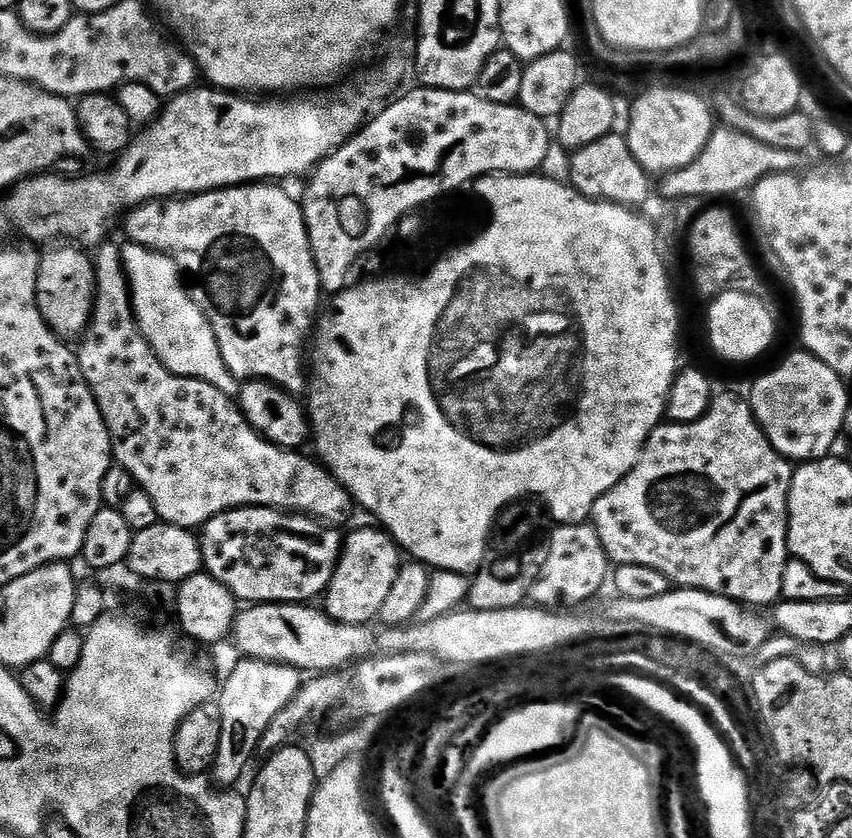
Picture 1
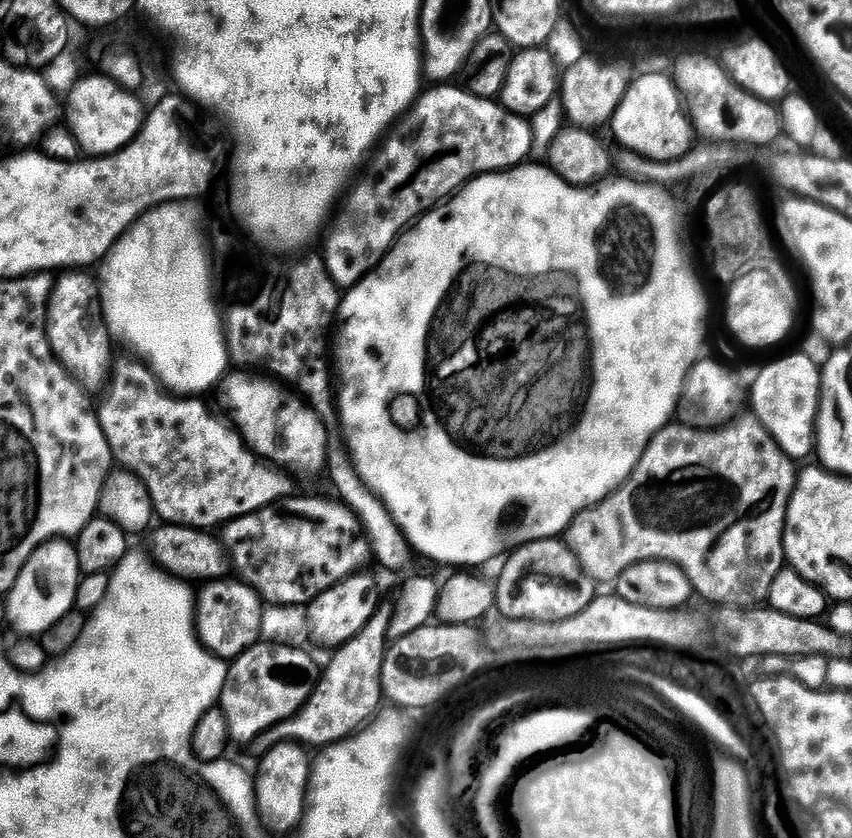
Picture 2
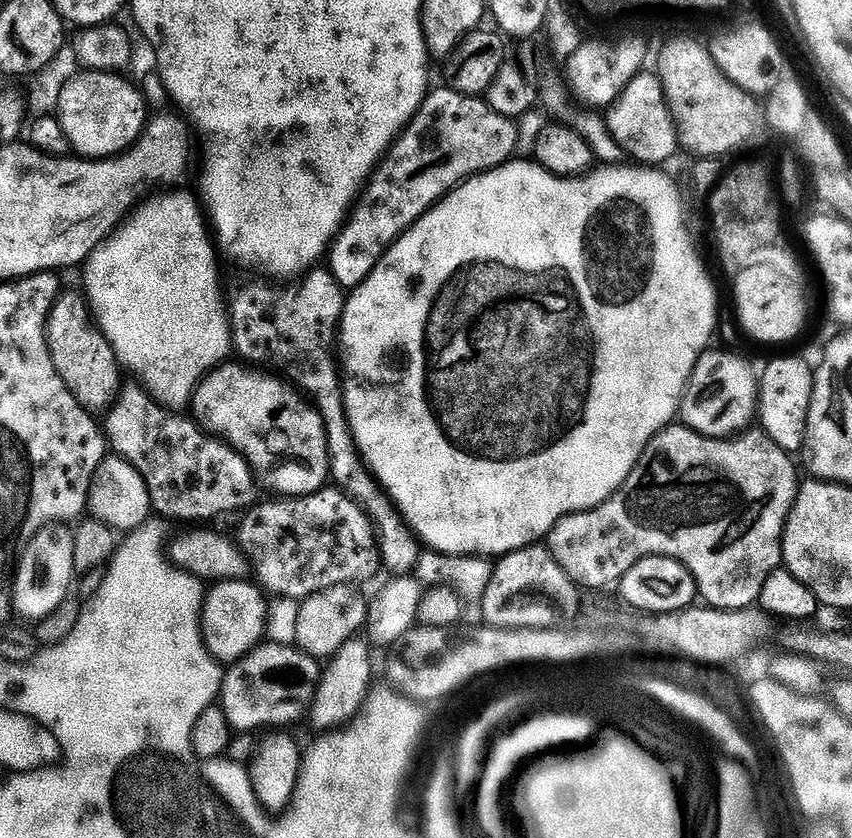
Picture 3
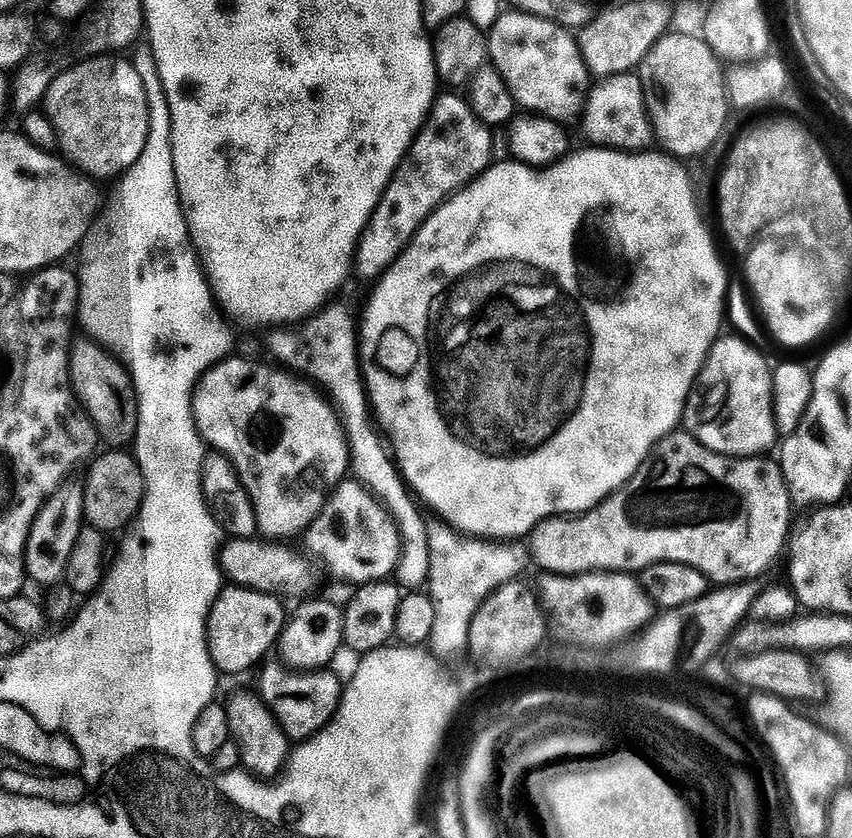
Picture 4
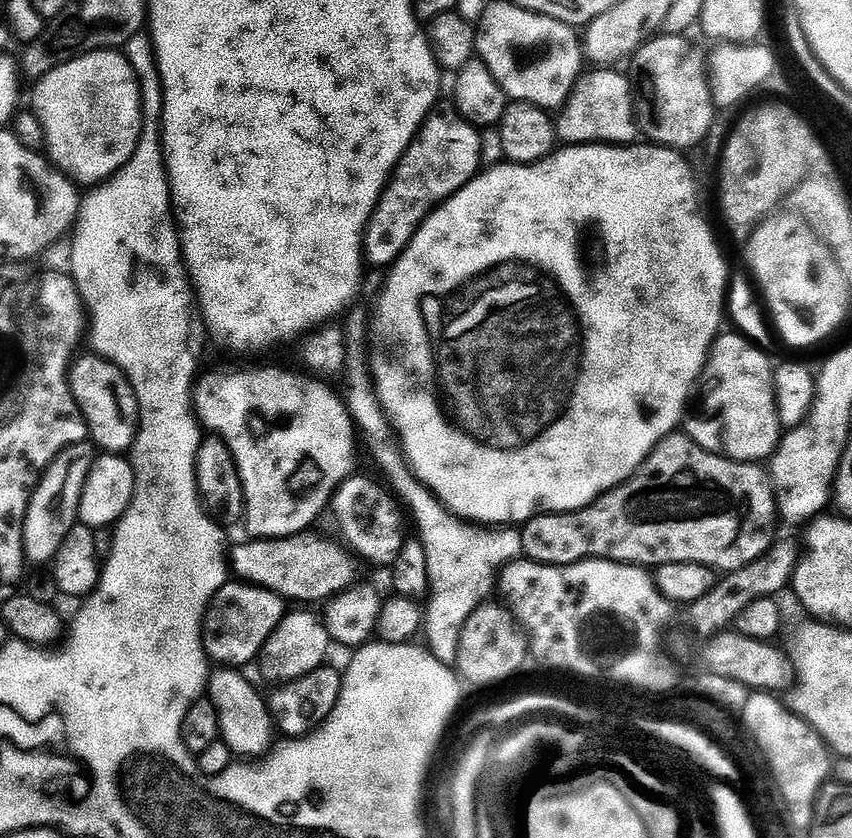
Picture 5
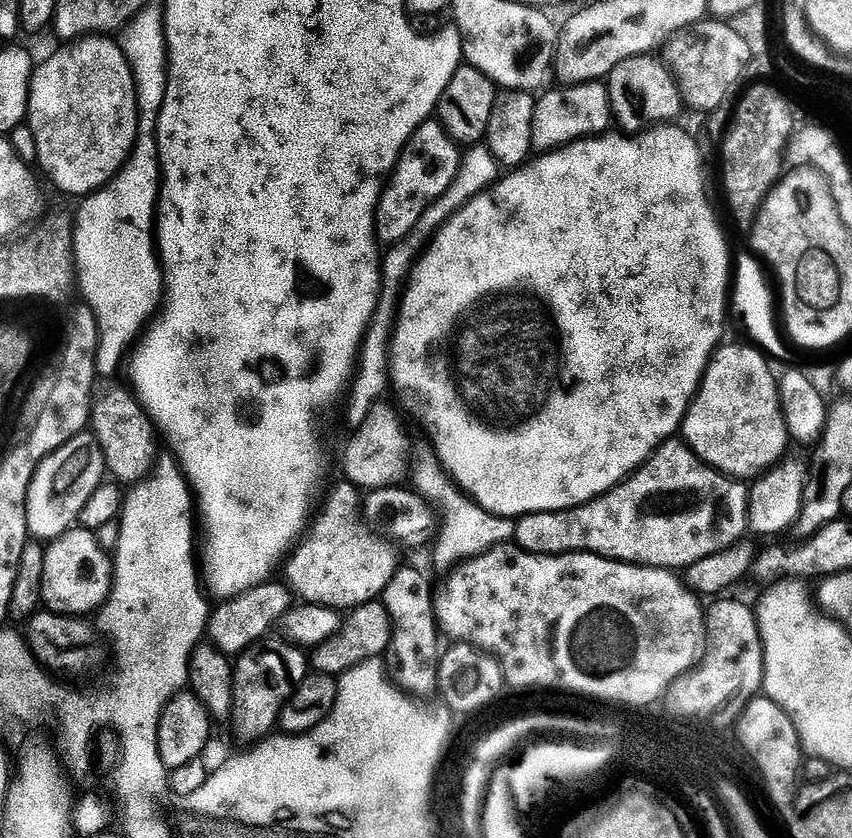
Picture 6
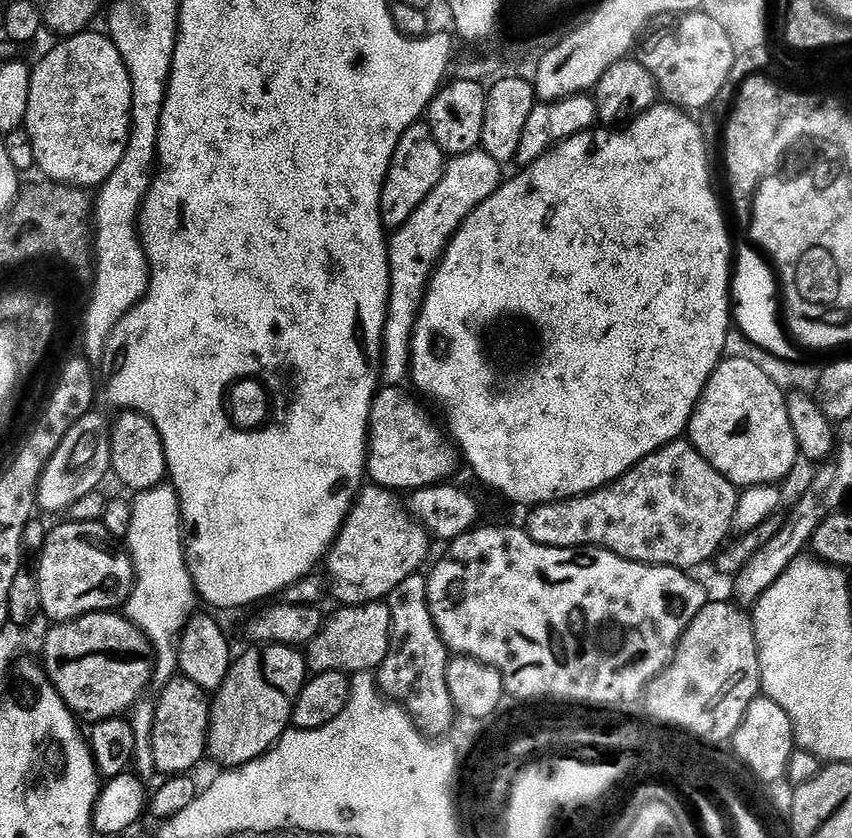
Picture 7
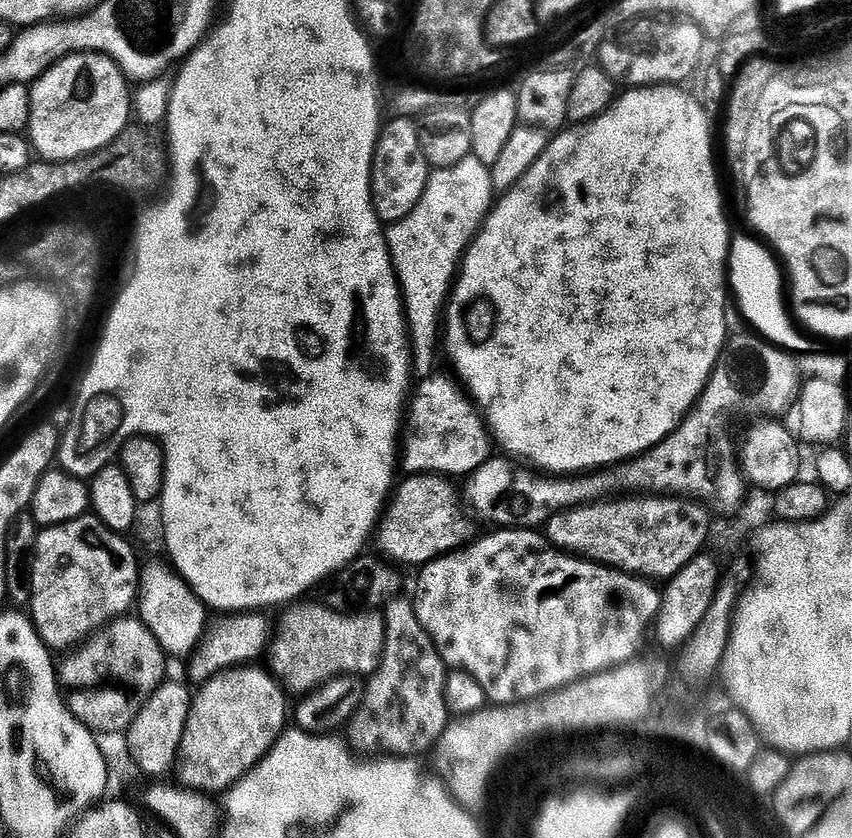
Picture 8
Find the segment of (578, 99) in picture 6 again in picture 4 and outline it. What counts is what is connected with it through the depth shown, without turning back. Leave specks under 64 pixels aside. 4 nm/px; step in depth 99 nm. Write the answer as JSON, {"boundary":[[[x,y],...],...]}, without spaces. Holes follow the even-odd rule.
{"boundary":[[[623,72],[621,76],[601,79],[586,97],[582,113],[584,132],[592,139],[593,145],[611,148],[618,152],[643,152],[654,144],[652,123],[644,97],[644,87],[639,75]]]}

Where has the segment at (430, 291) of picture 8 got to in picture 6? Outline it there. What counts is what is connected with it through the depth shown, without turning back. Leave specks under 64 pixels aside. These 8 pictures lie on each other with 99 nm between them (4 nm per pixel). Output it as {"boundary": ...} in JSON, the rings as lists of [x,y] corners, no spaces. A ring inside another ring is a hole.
{"boundary":[[[477,142],[463,153],[460,170],[456,175],[454,182],[450,184],[450,190],[442,194],[428,207],[426,214],[418,222],[418,226],[404,240],[391,245],[383,253],[382,258],[388,261],[388,292],[380,292],[384,296],[384,312],[380,312],[380,328],[393,328],[388,322],[388,316],[397,316],[398,310],[392,307],[392,296],[398,300],[402,295],[402,285],[407,281],[410,275],[410,269],[417,259],[418,253],[425,247],[426,241],[435,233],[437,228],[447,222],[460,208],[467,206],[474,197],[479,196],[481,192],[487,192],[497,180],[501,179],[502,169],[500,163],[494,158],[494,154],[488,149],[487,143]]]}

